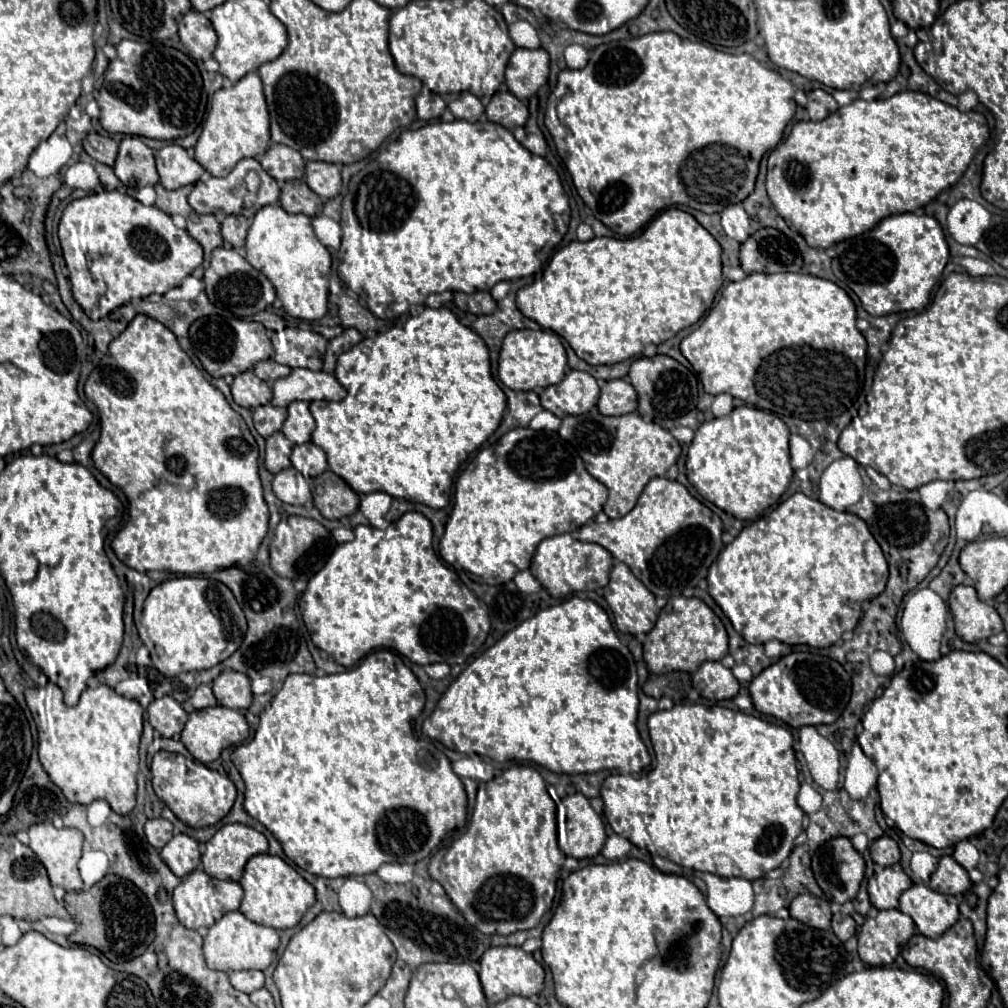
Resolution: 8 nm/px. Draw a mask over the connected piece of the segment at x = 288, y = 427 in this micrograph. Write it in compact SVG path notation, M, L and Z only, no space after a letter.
M293 401L287 407L287 419L281 427L281 433L293 445L301 445L311 439L313 429L315 429L315 419L309 411L309 401Z

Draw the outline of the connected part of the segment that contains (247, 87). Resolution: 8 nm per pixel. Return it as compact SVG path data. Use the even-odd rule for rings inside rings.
M247 73L229 89L213 95L211 111L195 145L195 161L215 177L225 177L245 157L263 155L269 149L269 111L257 73Z

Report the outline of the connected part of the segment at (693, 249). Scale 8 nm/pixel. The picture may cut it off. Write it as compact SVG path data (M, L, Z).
M671 207L657 215L647 229L635 237L593 237L585 243L571 241L561 247L551 257L542 277L519 289L517 307L525 317L561 335L573 347L577 357L589 365L613 365L637 357L643 353L645 345L659 345L671 339L677 331L697 323L713 305L721 285L721 245L691 213Z

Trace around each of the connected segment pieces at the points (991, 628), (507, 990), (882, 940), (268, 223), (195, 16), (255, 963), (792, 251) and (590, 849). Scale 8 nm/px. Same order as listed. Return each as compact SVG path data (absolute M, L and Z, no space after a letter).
M957 585L949 597L949 609L953 613L955 633L967 643L975 643L1003 631L999 613L991 605L979 601L972 586Z
M489 947L479 959L479 965L481 965L479 979L483 985L483 993L491 1005L511 995L533 997L543 989L543 979L545 979L543 967L533 959L533 955L525 953L521 947Z
M899 909L879 911L877 917L867 917L857 935L861 961L871 967L891 965L913 931L913 919Z
M279 205L257 211L247 235L247 261L259 269L276 289L282 308L297 319L315 321L327 313L331 255L313 233L307 215L285 213Z
M187 11L179 21L179 39L193 59L209 59L217 45L217 35L211 21L199 11Z
M239 911L223 915L209 927L209 933L203 939L203 955L211 969L215 971L237 971L237 969L267 969L275 961L279 947L279 935L275 929L257 925L243 917Z
M761 227L747 241L743 241L739 251L739 261L743 259L743 271L749 273L783 273L801 271L801 253L787 235L777 229Z
M548 786L547 791L550 797L556 802L556 820L557 820L557 838L561 851L566 856L575 857L575 859L587 859L587 857L595 857L607 835L605 835L605 827L601 817L593 811L593 807L589 805L589 799L581 793L573 793L563 798L556 795L554 786Z

